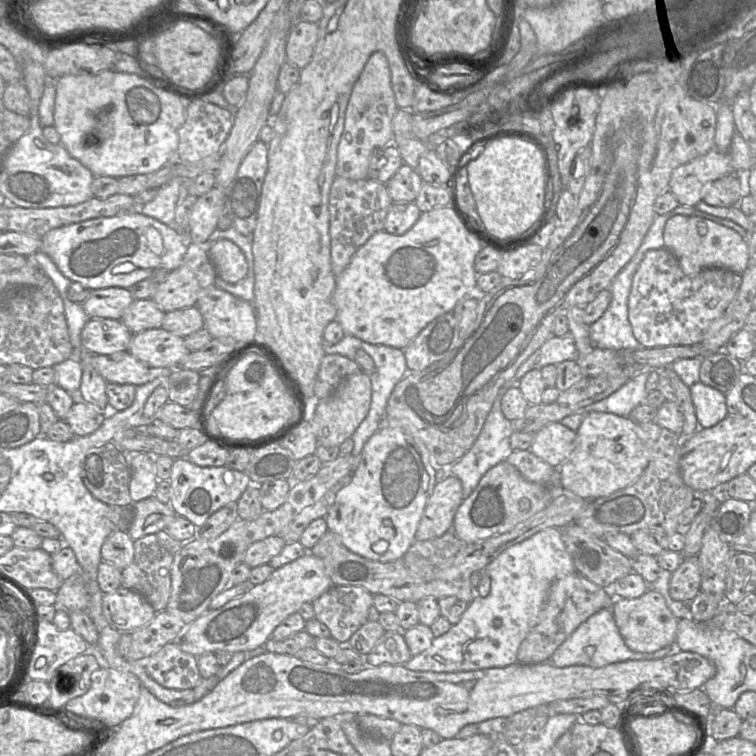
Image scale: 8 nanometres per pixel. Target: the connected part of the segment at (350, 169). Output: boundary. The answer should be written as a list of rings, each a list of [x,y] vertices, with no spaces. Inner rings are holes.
[[[373,52],[355,82],[345,114],[344,130],[337,150],[336,176],[350,180],[368,178],[374,150],[393,141],[392,120],[398,107],[391,84],[391,72],[385,55]]]

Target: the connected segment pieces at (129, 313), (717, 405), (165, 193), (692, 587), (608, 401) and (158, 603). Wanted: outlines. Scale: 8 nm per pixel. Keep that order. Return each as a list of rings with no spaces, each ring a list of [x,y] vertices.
[[[151,299],[134,300],[119,319],[133,334],[162,327],[165,312]]]
[[[701,381],[689,389],[699,428],[710,428],[728,415],[724,393]]]
[[[173,178],[158,188],[156,197],[139,206],[139,211],[164,224],[172,225],[175,217],[175,205],[183,180],[182,178]]]
[[[697,555],[686,557],[671,573],[669,595],[675,601],[692,600],[700,592],[701,567]]]
[[[643,372],[628,380],[620,389],[607,398],[577,410],[574,414],[587,415],[591,412],[613,413],[628,417],[638,405],[646,403],[646,382],[650,372]]]
[[[165,530],[145,535],[134,541],[133,561],[121,570],[121,586],[139,592],[154,610],[163,610],[171,592],[171,566],[176,553],[184,543],[171,537]]]

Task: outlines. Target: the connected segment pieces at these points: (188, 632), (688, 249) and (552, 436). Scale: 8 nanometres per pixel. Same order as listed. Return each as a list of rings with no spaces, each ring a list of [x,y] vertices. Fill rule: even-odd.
[[[307,551],[302,557],[276,570],[263,583],[250,587],[243,595],[232,599],[216,610],[208,610],[193,621],[175,640],[182,651],[195,657],[205,653],[226,651],[229,653],[250,652],[256,648],[263,648],[271,638],[272,632],[291,614],[299,612],[304,603],[311,602],[321,596],[333,585],[322,559]]]
[[[676,215],[664,227],[664,248],[678,260],[683,272],[693,277],[707,268],[726,269],[742,274],[748,268],[748,244],[736,231],[697,216]]]
[[[560,422],[550,423],[535,433],[530,451],[558,469],[571,456],[576,434]]]

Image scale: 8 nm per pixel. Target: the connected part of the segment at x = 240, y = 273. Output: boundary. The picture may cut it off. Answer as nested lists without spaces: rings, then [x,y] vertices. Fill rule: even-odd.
[[[215,241],[210,245],[209,255],[218,276],[224,281],[234,284],[245,277],[248,263],[242,250],[232,241]]]

